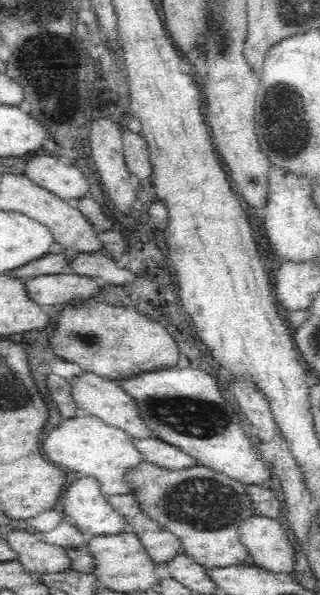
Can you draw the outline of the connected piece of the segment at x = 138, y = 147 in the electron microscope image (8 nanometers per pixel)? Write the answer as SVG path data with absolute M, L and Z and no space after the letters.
M128 129L123 132L123 147L129 172L146 181L146 178L152 174L146 137L141 132L134 132L134 129Z

